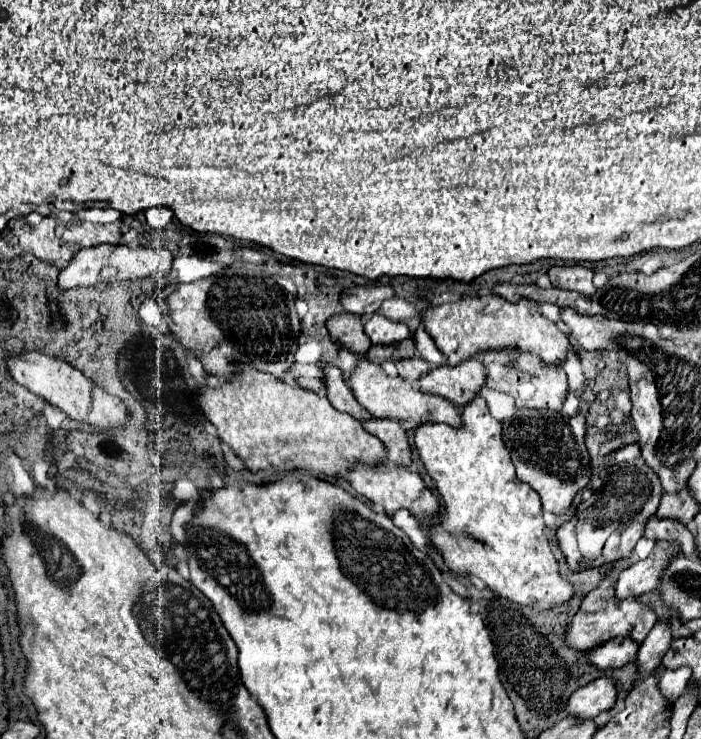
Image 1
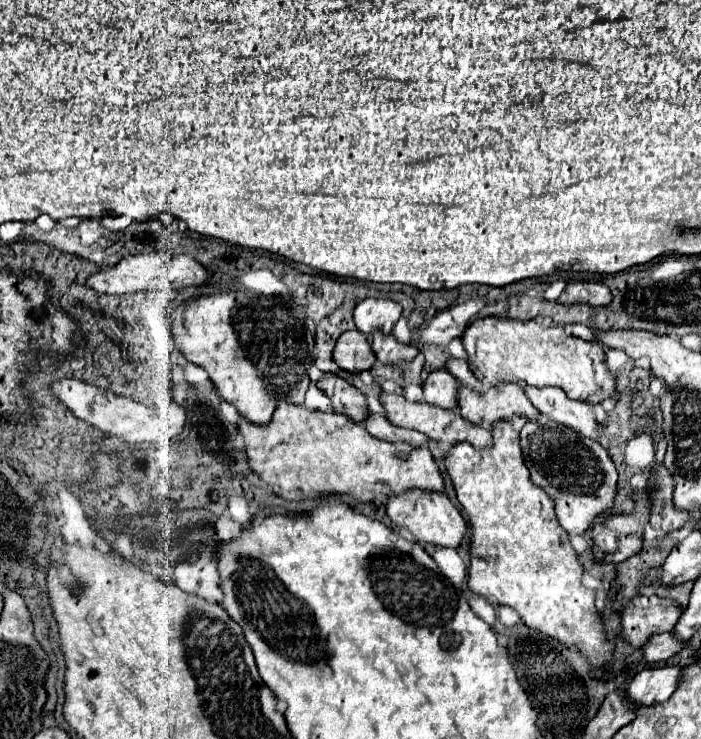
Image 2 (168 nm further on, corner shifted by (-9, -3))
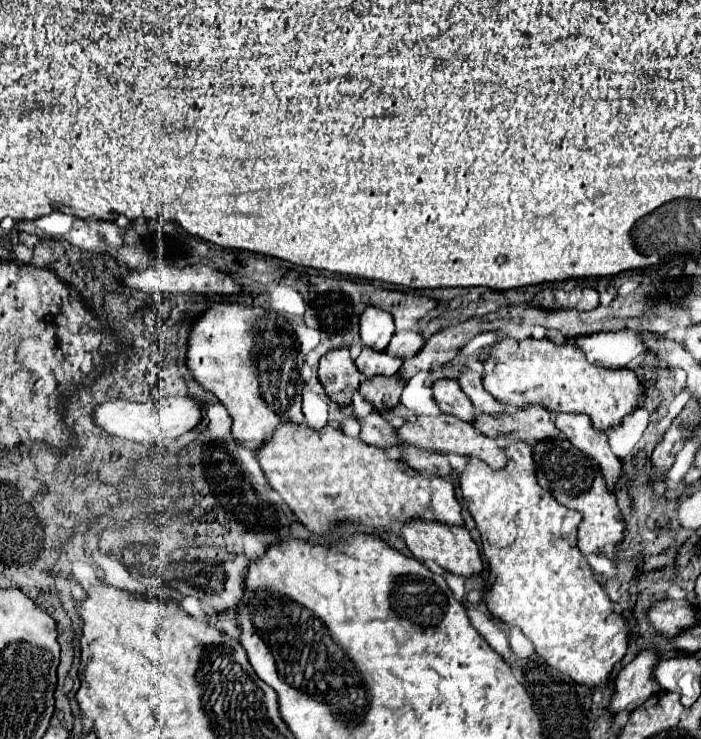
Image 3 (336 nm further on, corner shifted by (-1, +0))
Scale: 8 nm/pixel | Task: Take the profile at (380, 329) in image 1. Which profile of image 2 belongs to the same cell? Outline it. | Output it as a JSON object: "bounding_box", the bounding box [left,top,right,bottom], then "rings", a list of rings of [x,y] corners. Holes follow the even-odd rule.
{"bounding_box":[372,332,418,364],"rings":[[[376,332],[372,338],[372,348],[380,364],[396,364],[398,360],[412,360],[418,354],[414,344],[404,344],[394,338],[394,334]]]}

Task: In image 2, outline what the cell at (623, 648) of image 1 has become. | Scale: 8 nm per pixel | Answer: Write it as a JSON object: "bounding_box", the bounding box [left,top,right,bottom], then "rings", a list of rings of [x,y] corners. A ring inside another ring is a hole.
{"bounding_box":[642,634,684,664],"rings":[[[658,634],[652,636],[644,646],[642,646],[642,658],[652,664],[652,662],[660,662],[660,660],[668,660],[674,654],[678,654],[684,648],[684,644],[680,640],[674,640],[672,634]]]}

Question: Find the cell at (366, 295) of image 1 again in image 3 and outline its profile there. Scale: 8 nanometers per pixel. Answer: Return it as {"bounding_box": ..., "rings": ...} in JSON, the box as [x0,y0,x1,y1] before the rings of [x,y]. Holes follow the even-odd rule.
{"bounding_box":[360,309,394,351],"rings":[[[366,309],[360,317],[360,337],[362,345],[374,351],[386,351],[390,339],[394,335],[394,321],[390,313],[380,309]]]}

